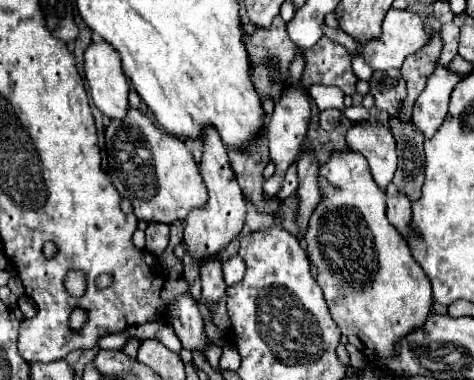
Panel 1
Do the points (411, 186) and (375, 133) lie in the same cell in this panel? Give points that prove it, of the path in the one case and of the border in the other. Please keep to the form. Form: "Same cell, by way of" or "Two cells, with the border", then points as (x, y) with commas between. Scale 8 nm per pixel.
Two cells, with the border (388, 125), (389, 131), (392, 131), (392, 134), (396, 139), (398, 155), (398, 165), (395, 176), (393, 177), (393, 183)

